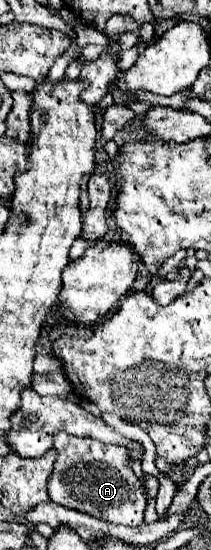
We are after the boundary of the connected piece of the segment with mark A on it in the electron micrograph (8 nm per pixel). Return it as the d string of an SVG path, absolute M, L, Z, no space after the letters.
M68 433L54 435L54 447L58 451L54 473L48 483L50 501L100 517L108 523L138 527L142 525L146 497L142 481L134 475L128 451L120 445L108 445L94 439L82 439Z

